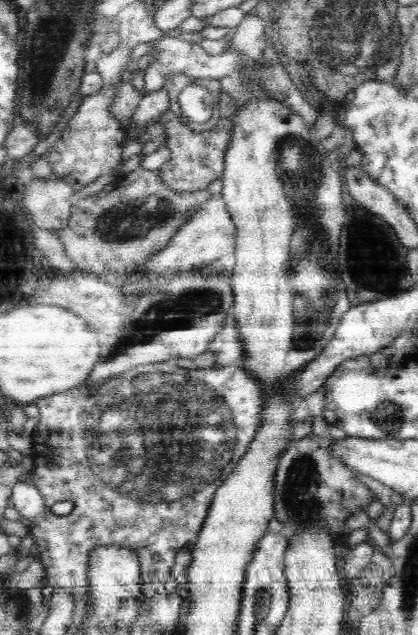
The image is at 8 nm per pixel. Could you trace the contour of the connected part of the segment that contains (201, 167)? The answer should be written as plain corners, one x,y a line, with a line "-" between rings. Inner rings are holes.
227,93
221,95
221,123
214,128
197,133
188,127
171,111
165,112
158,123
165,128
167,135
165,147
171,151
170,159
159,169
161,181
177,193
191,193
207,190
209,184
222,177
224,170
225,150
230,142
232,132
232,115
236,112
237,102

